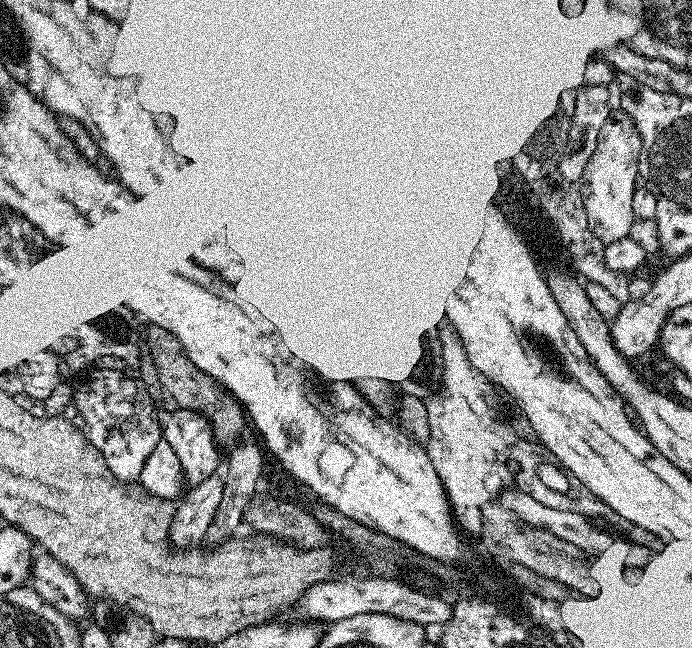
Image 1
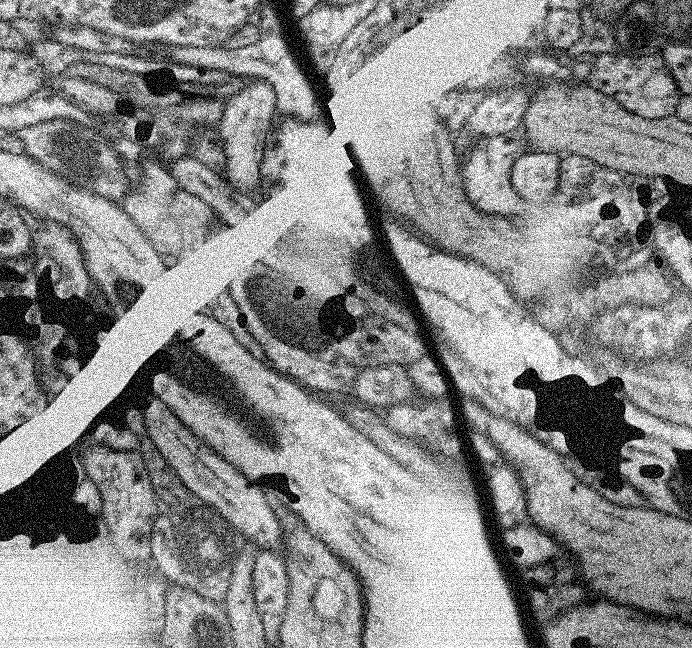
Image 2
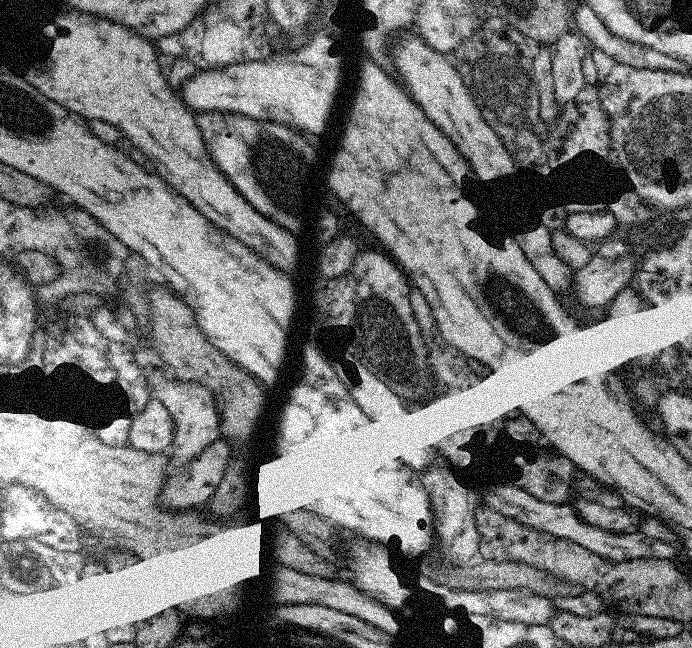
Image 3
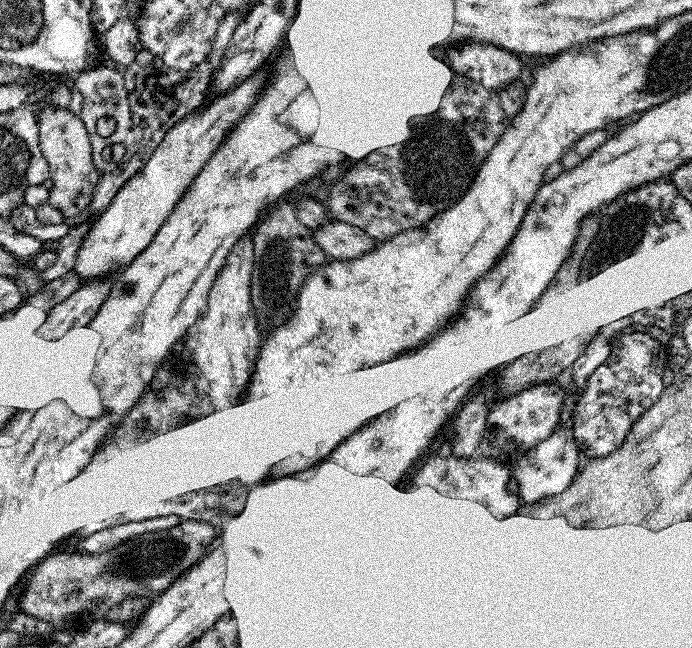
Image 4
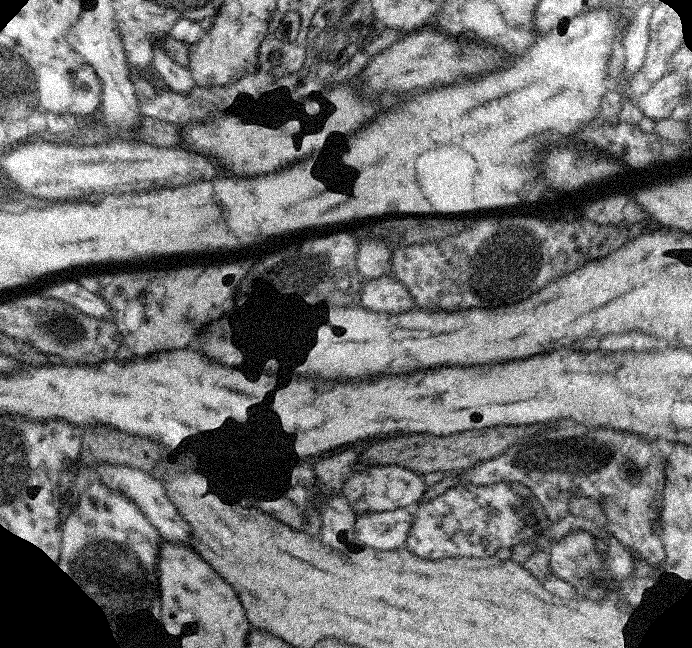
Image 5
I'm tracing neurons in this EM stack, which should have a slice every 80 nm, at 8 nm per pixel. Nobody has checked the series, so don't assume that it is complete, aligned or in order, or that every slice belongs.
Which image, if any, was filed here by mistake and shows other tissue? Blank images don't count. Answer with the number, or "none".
none

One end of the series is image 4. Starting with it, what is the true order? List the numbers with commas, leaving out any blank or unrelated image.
4, 5, 1, 3, 2

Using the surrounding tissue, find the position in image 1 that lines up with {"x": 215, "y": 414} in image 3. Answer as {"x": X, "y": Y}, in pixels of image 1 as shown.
{"x": 207, "y": 455}

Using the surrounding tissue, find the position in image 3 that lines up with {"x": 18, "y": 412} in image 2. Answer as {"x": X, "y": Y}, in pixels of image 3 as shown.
{"x": 652, "y": 236}

